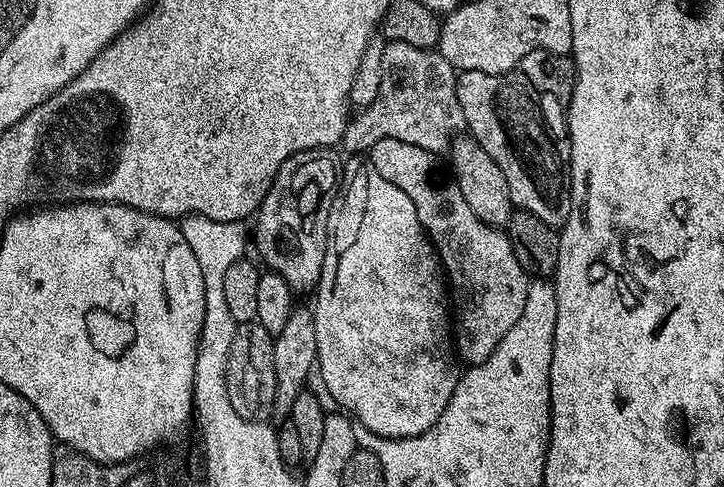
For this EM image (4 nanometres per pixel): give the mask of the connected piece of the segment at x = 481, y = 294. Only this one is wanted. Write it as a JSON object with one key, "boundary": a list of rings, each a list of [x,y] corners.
{"boundary":[[[383,138],[370,149],[370,167],[386,182],[394,182],[418,210],[418,218],[428,233],[450,285],[454,305],[454,348],[468,362],[490,358],[502,338],[522,318],[526,306],[530,273],[516,257],[515,243],[501,229],[492,227],[470,210],[462,190],[436,169],[437,153],[410,146],[398,138]]]}

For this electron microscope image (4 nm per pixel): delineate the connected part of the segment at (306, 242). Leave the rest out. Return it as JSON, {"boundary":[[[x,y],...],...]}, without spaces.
{"boundary":[[[332,150],[297,152],[288,159],[254,216],[256,248],[261,258],[271,271],[286,278],[296,294],[310,291],[319,282],[324,255],[328,248],[330,252],[330,217],[338,200],[336,187],[340,184],[340,160],[334,153]]]}

